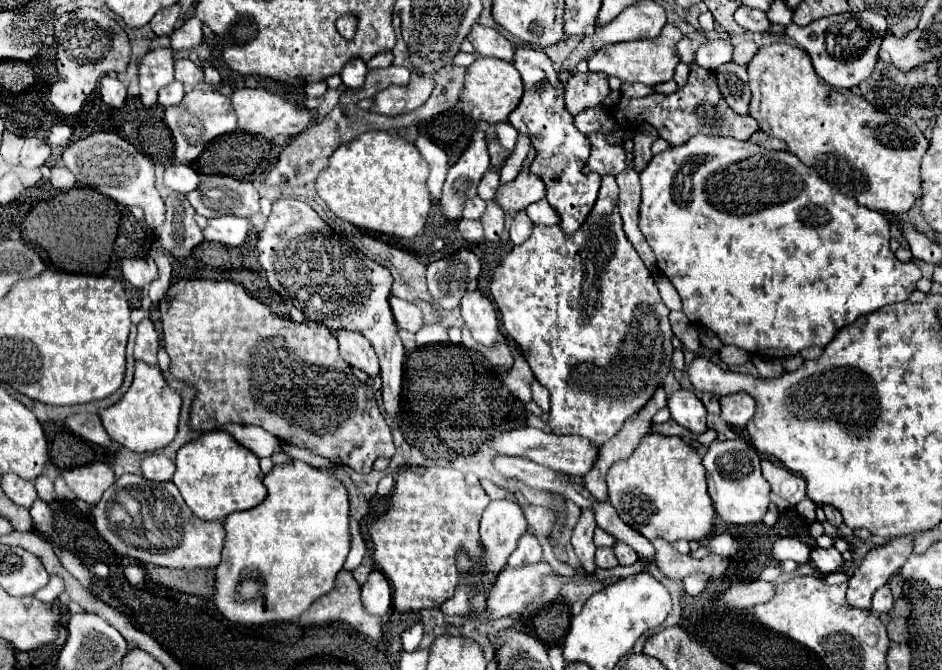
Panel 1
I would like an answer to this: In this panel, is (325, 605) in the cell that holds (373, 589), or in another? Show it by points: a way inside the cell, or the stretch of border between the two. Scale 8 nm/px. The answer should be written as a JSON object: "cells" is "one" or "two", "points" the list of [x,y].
{"cells":"two","points":[[361,585],[361,601],[363,602],[363,605],[366,607],[366,610],[370,614],[386,618]]}

